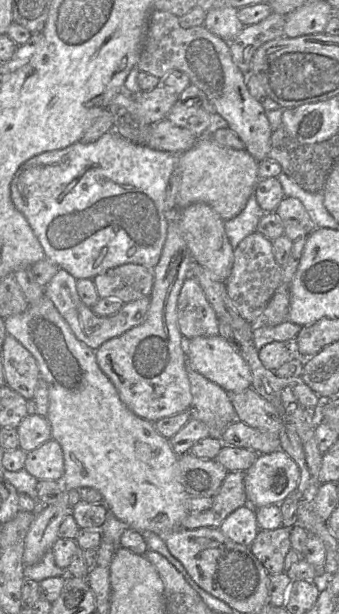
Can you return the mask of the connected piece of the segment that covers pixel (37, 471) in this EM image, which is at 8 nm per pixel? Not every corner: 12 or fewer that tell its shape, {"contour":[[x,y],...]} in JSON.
{"contour":[[53,438],[27,452],[24,469],[60,481],[64,454]]}

